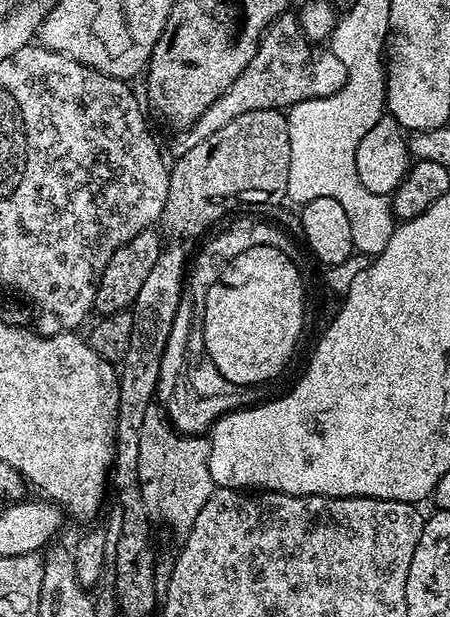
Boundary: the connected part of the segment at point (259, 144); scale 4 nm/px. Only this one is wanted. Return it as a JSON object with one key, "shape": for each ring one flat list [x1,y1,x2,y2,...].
{"shape":[[261,109,260,111,248,111,244,115,236,115,232,119,232,123,227,123,224,127,220,127,220,131,212,131,212,135,208,135,208,139,196,143,194,146,187,148,182,158,178,162,169,166,170,186,168,187,168,199,164,203,164,211,162,212,161,224,166,224,166,229,178,239,184,237,198,237,205,231,209,225,214,225,221,219,225,213,230,213,233,209,254,209,257,205,278,205,281,201,287,200,286,192,288,191,288,167,290,166,290,156,292,155,292,147,288,139,288,123,286,122,286,113,276,109]]}

